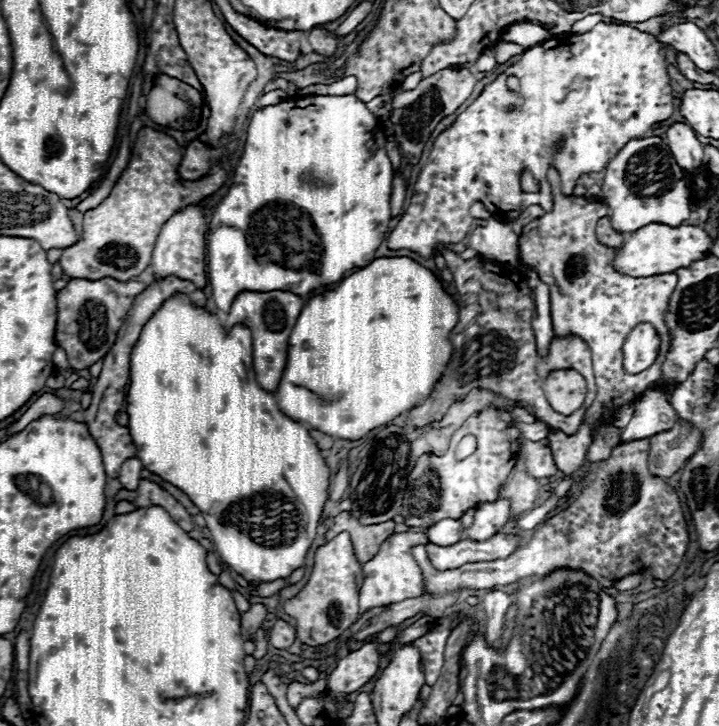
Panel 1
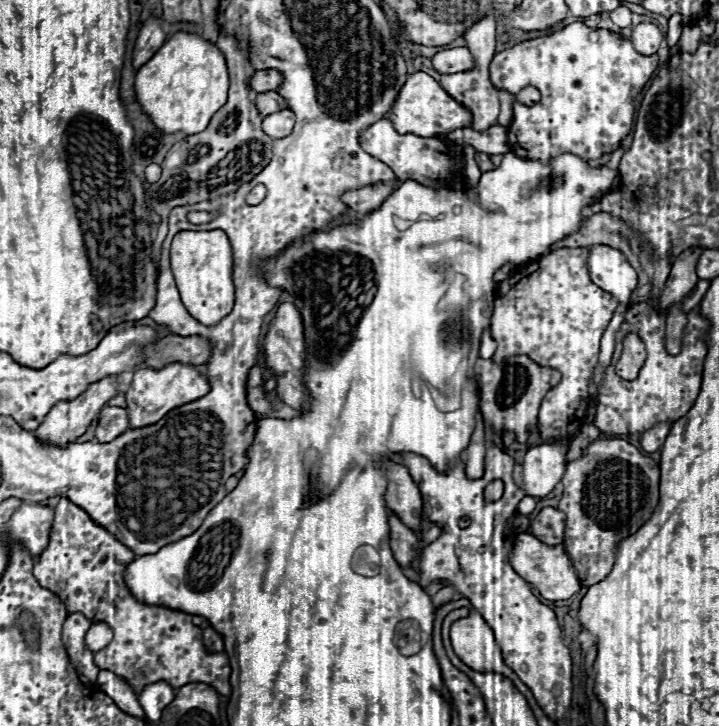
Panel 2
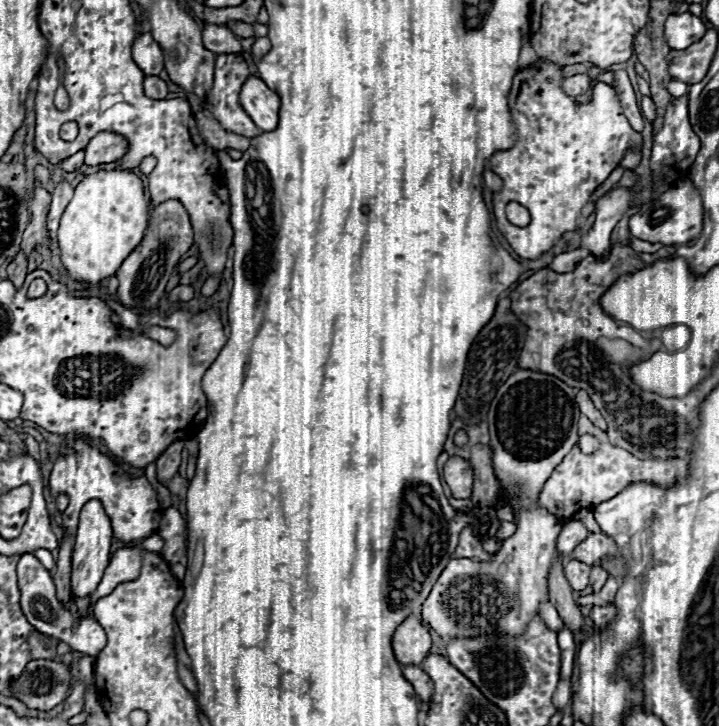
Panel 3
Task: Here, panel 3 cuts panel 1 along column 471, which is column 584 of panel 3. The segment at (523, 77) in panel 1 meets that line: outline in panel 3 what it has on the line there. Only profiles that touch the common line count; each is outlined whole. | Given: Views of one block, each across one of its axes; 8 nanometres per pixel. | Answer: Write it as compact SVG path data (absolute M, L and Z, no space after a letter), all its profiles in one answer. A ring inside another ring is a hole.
M538 58L514 76L510 110L518 130L518 142L508 152L498 152L490 160L492 172L504 182L502 190L494 194L496 226L512 250L526 260L540 258L564 232L578 232L578 220L584 220L580 212L590 202L594 190L620 164L632 144L642 146L640 134L632 132L622 114L614 88L599 81L592 89L590 104L576 104L562 90L560 80L562 66L544 58ZM508 202L520 202L528 208L532 220L526 228L506 220L504 208Z

